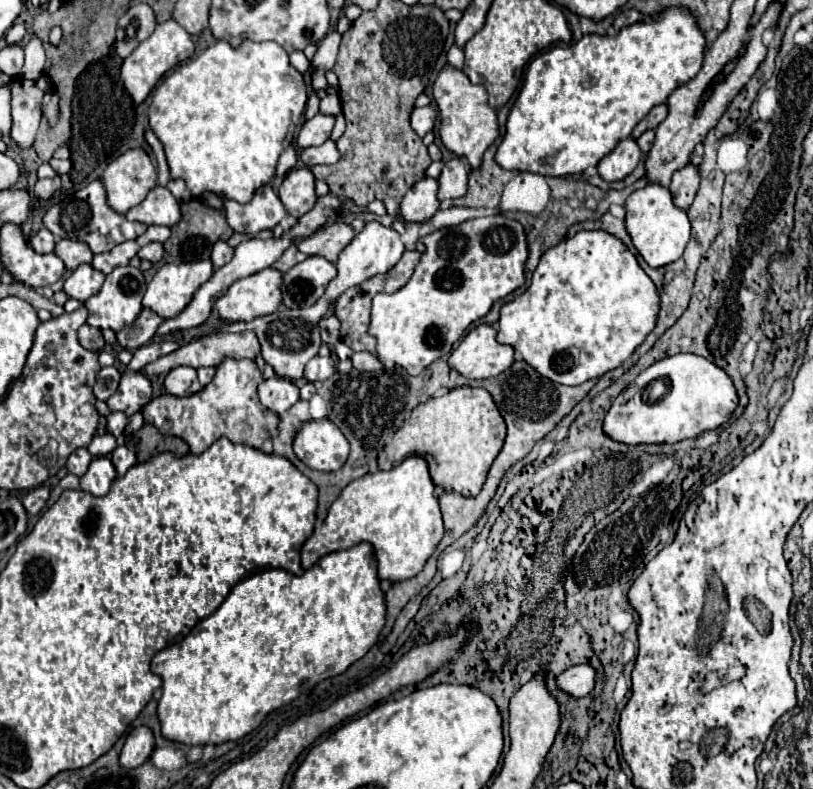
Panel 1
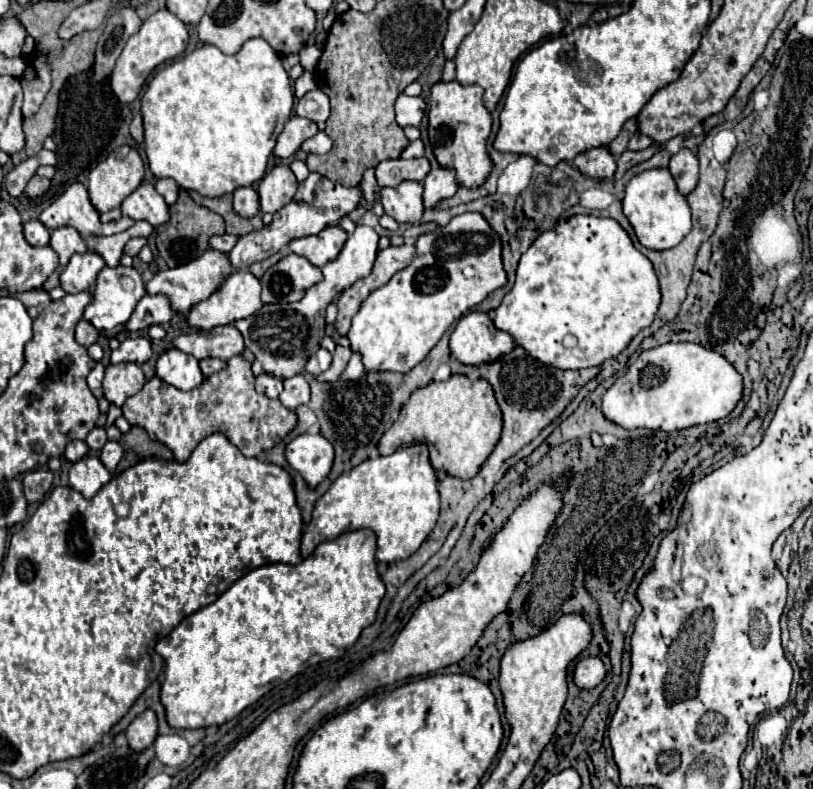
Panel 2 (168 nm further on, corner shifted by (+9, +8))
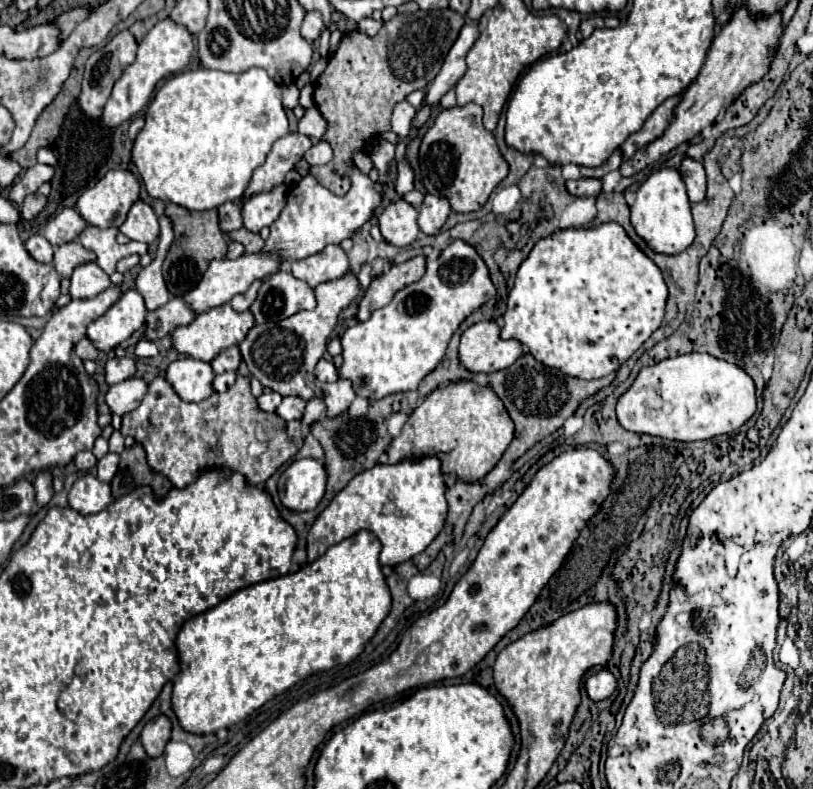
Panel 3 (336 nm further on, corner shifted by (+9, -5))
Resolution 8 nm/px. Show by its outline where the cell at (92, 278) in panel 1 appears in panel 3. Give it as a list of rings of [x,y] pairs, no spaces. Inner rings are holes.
[[[89,262],[73,270],[69,294],[71,298],[95,298],[109,286],[111,286],[109,276],[95,262]]]

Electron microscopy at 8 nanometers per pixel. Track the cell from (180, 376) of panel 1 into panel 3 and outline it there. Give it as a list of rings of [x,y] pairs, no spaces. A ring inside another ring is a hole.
[[[189,356],[171,362],[165,372],[165,380],[185,402],[201,402],[207,396],[211,396],[213,376],[215,374],[207,362]]]

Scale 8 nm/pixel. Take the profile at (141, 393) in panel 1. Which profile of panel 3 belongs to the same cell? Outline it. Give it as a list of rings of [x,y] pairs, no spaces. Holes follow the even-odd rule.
[[[129,378],[119,384],[109,386],[105,402],[113,414],[127,414],[135,410],[147,394],[147,384],[141,378]]]

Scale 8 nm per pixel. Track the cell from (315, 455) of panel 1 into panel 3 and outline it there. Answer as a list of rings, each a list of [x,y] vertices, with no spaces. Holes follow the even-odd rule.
[[[315,458],[293,460],[279,478],[279,498],[289,510],[313,510],[325,494],[327,470]]]

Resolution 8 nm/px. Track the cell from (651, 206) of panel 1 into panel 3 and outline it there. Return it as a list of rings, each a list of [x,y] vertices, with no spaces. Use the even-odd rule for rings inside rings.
[[[661,168],[639,186],[635,202],[631,206],[631,226],[647,242],[647,246],[659,254],[681,254],[693,244],[695,228],[691,218],[691,204],[681,174],[677,170]]]

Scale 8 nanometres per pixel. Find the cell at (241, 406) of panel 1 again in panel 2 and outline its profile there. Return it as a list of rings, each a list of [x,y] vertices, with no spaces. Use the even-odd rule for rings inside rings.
[[[241,355],[229,359],[223,371],[213,373],[191,391],[175,389],[159,377],[153,377],[121,409],[129,425],[143,427],[153,441],[167,445],[177,461],[187,461],[197,443],[213,433],[225,435],[245,457],[257,457],[281,443],[297,425],[297,415],[291,409],[255,391],[251,363]]]

